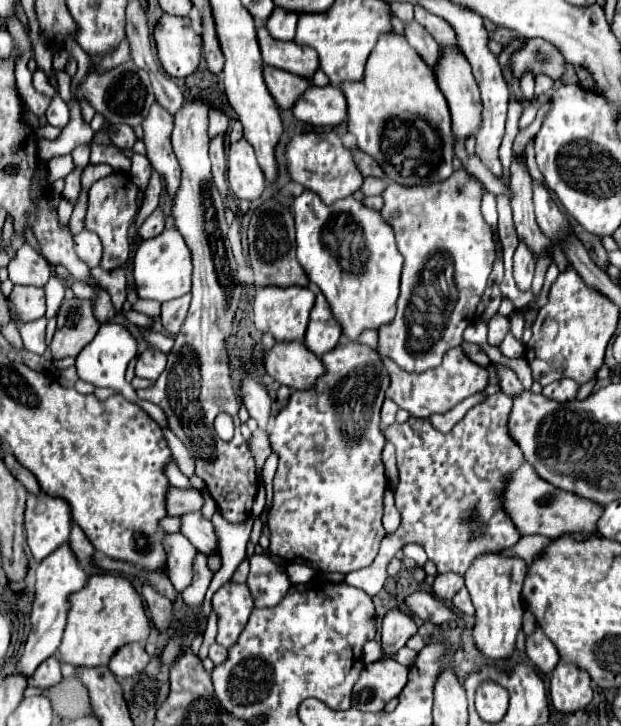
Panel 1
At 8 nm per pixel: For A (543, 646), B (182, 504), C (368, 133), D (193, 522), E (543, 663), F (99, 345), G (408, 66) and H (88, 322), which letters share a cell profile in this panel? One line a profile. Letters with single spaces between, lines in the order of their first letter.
A E
B
C G
D
F
H

